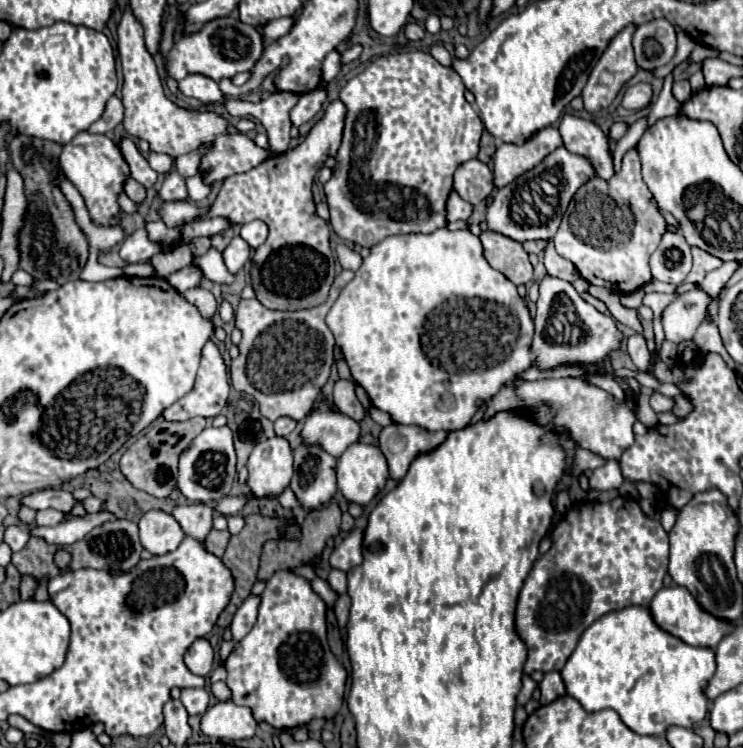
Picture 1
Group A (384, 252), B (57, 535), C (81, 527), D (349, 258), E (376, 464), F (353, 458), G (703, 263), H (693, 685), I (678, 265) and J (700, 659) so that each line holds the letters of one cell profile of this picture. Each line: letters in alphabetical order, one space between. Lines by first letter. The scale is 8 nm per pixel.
A
B C
D
E F
G
H J
I

